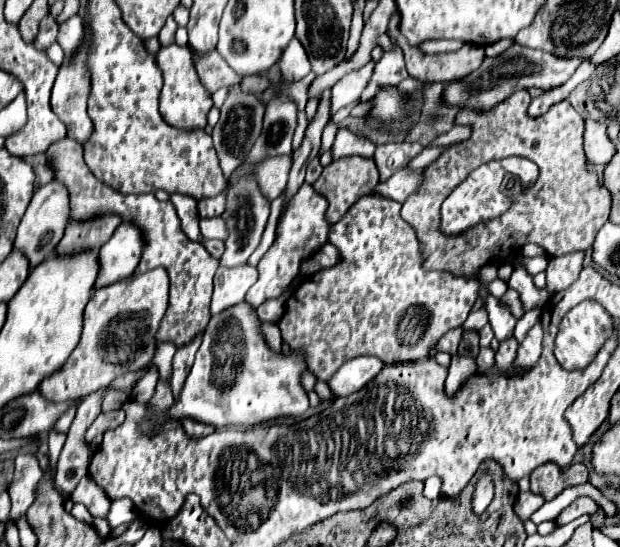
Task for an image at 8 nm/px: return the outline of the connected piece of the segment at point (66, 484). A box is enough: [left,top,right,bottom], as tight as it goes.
[55,391,103,493]

